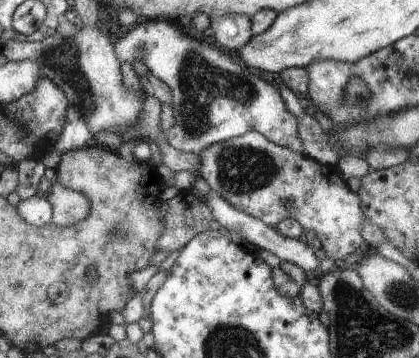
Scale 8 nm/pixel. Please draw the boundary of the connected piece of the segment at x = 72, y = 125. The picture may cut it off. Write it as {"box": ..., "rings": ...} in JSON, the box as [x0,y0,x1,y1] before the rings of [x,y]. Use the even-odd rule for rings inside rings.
{"box":[52,104,98,154],"rings":[[[68,104],[66,106],[66,121],[60,130],[57,142],[55,142],[55,145],[52,147],[55,147],[57,151],[63,154],[65,151],[70,151],[71,149],[98,145],[95,143],[95,140],[91,138],[91,134],[89,134],[85,126],[86,122],[79,114],[77,108]]]}

